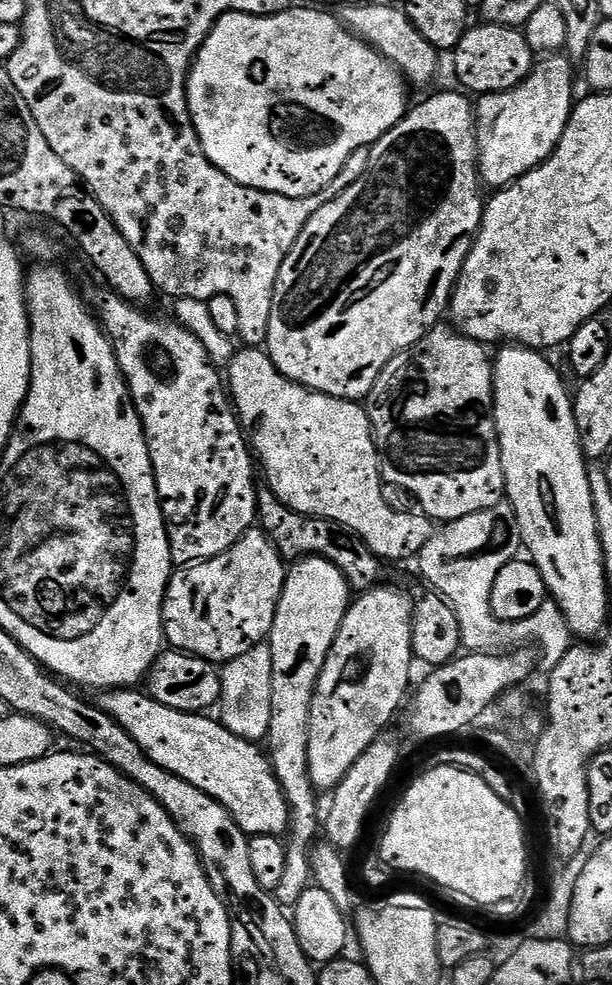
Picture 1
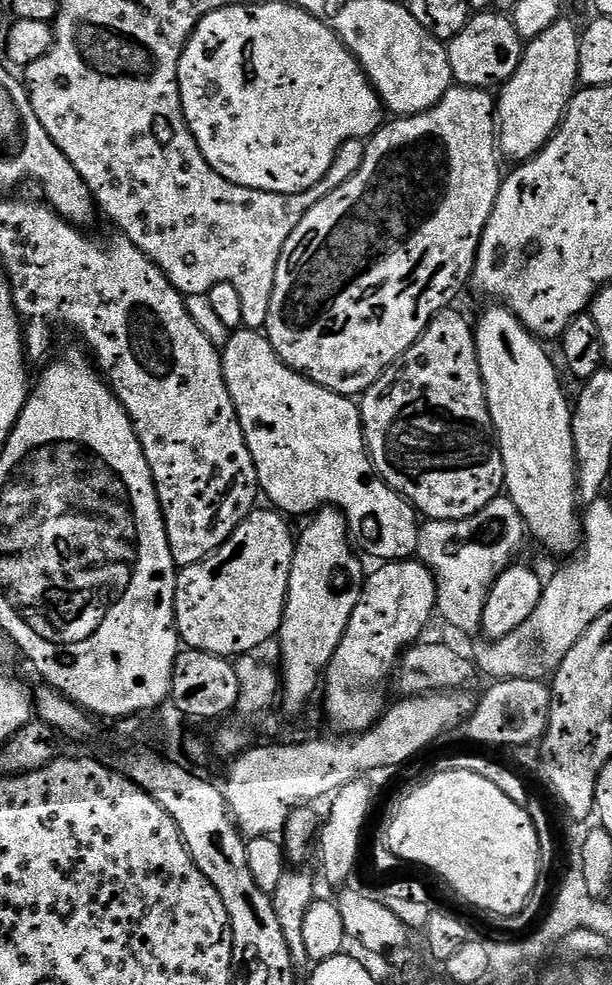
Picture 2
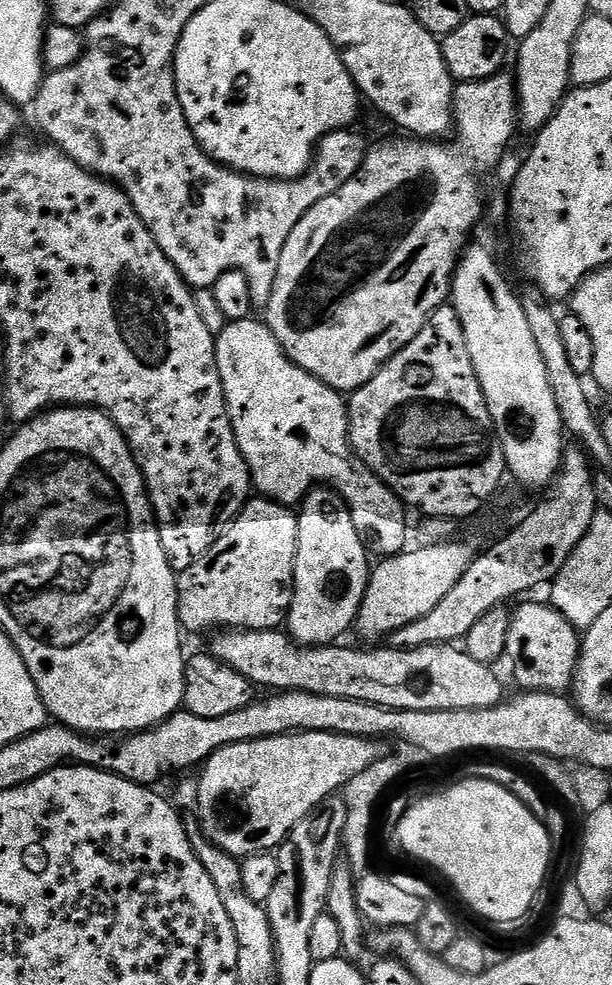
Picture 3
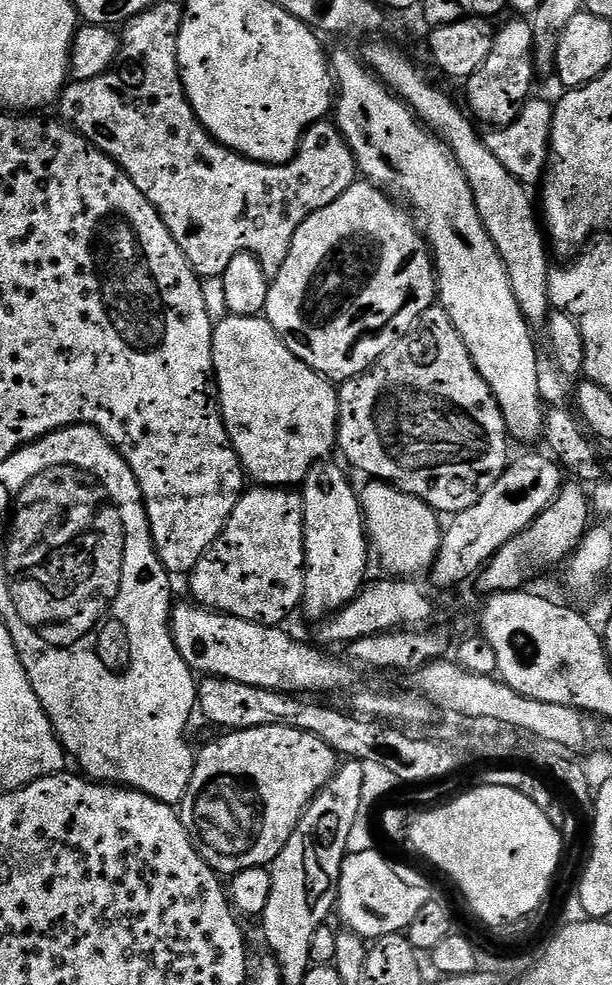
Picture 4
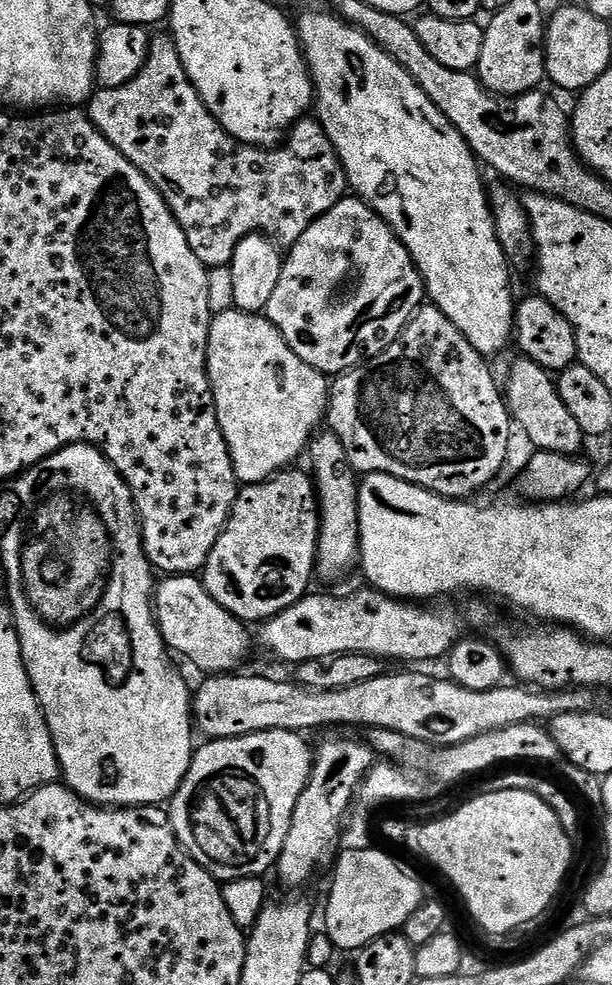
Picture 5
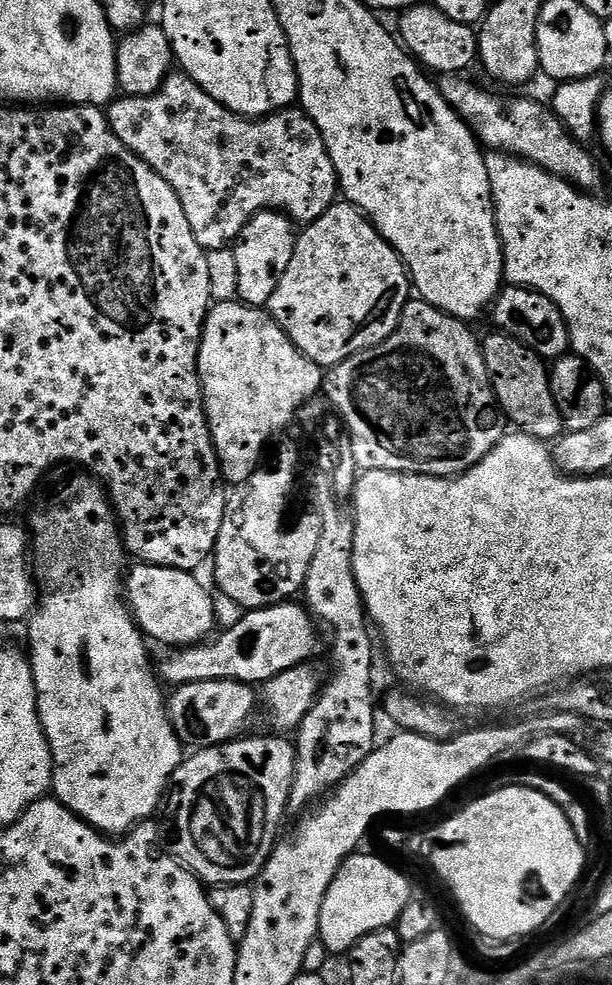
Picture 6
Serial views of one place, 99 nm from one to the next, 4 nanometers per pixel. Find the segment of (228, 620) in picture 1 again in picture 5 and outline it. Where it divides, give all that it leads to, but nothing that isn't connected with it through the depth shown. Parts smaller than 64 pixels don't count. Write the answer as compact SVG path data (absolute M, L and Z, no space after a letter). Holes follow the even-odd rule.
M281 470L260 484L249 484L237 491L228 524L218 542L214 542L214 550L210 550L202 569L204 588L210 598L245 622L263 622L294 606L302 597L309 595L311 588L308 587L314 581L320 534L317 492L313 477L307 471L292 471L296 470Z

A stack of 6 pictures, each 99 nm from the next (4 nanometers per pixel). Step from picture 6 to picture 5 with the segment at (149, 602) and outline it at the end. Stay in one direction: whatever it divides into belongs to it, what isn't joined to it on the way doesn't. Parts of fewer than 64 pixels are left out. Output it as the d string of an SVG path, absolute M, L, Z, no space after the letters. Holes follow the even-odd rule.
M165 575L156 586L154 611L164 643L177 657L185 656L204 674L232 674L243 669L240 667L252 644L254 648L254 636L244 629L247 628L245 621L218 606L218 602L214 602L214 598L210 598L205 590L203 579L195 575Z

